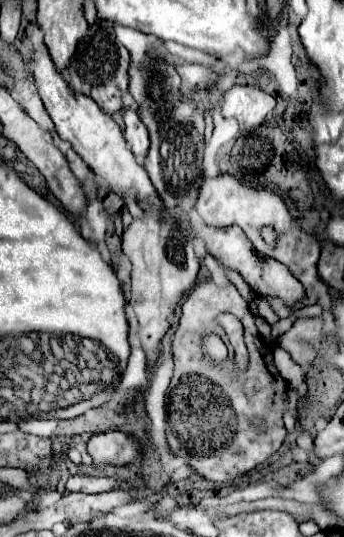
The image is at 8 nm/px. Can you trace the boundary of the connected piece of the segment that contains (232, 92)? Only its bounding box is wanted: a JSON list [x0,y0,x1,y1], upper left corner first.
[223,87,275,131]

